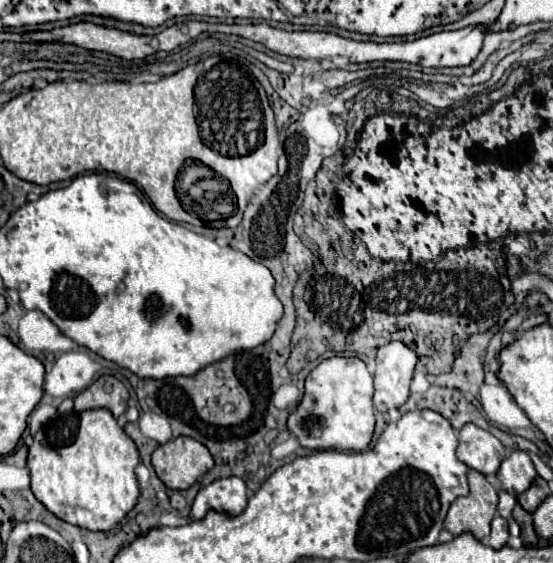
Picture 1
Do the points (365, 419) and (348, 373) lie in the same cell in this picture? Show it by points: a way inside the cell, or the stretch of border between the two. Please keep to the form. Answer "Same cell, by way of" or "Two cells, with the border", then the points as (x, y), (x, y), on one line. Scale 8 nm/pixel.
Same cell, by way of (348, 412)

